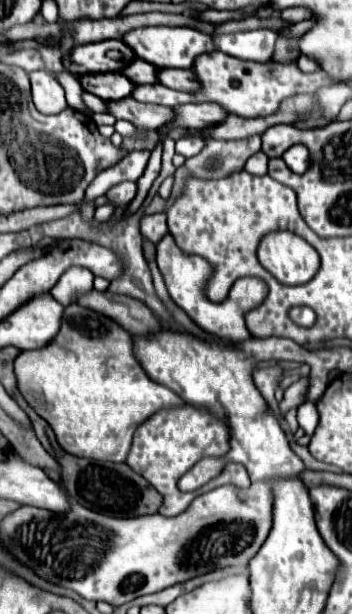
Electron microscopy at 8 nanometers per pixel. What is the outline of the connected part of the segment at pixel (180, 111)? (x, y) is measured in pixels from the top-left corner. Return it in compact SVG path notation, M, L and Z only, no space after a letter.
M183 104L175 108L175 122L169 126L163 126L159 130L159 134L163 136L167 130L175 128L175 126L183 126L183 128L211 128L221 124L225 118L229 116L227 110L223 110L217 104Z

